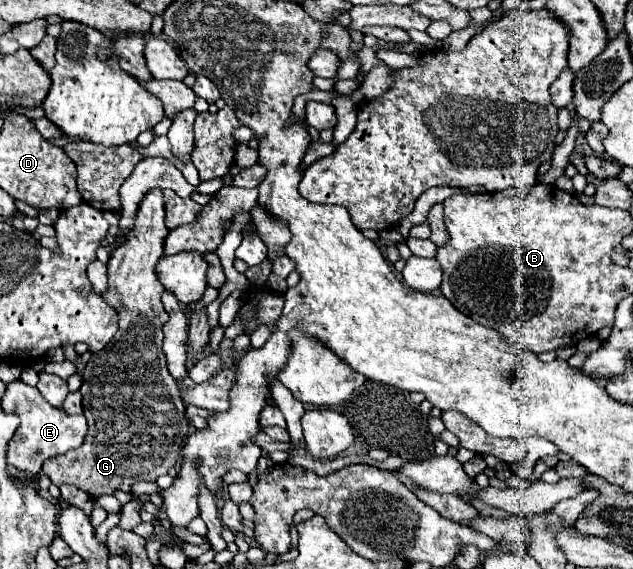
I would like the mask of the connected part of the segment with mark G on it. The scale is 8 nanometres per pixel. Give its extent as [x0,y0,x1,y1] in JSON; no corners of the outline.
[42,188,190,498]

